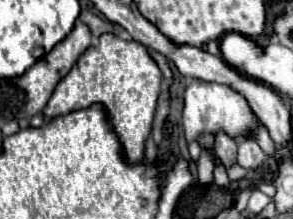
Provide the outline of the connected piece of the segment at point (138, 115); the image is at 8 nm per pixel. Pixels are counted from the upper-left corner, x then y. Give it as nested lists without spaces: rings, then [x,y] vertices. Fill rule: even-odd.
[[[102,34],[98,46],[90,46],[72,70],[58,82],[52,98],[42,110],[46,116],[54,118],[68,114],[72,110],[88,108],[94,102],[106,106],[108,118],[120,138],[128,162],[142,162],[146,152],[146,140],[152,130],[152,120],[156,112],[156,100],[162,86],[162,72],[152,60],[146,46],[134,40],[122,40],[116,34]]]

